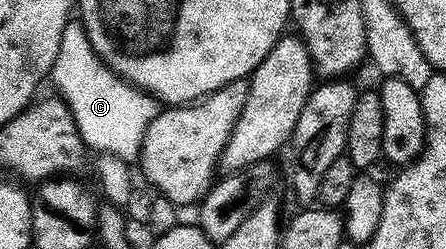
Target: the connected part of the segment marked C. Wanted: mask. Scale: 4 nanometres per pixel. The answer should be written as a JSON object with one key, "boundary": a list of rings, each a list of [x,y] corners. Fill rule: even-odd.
{"boundary":[[[69,22],[62,30],[62,42],[52,63],[50,80],[56,83],[59,95],[72,112],[80,136],[93,153],[116,155],[127,162],[139,157],[140,143],[148,124],[156,117],[158,101],[155,96],[133,88],[128,81],[104,66],[104,61],[90,46],[84,25]]]}

